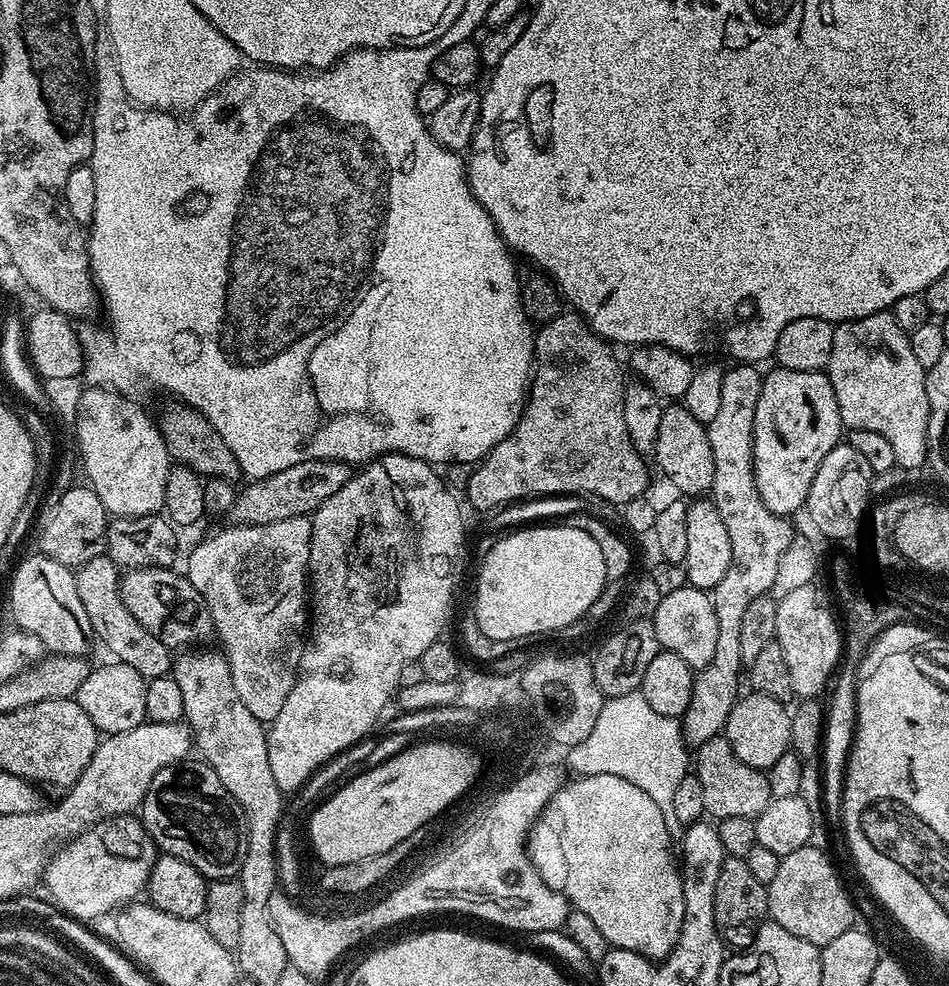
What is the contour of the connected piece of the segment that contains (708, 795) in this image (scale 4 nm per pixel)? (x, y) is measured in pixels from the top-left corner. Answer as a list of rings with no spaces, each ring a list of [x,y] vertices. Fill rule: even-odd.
[[[723,735],[710,738],[699,745],[694,752],[694,774],[702,782],[702,798],[706,801],[705,813],[721,821],[728,818],[753,819],[766,810],[773,794],[768,785],[768,777],[759,768],[746,766]]]

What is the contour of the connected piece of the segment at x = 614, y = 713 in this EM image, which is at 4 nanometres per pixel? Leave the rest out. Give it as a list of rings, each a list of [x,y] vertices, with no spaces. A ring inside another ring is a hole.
[[[638,690],[621,696],[610,696],[605,699],[602,710],[598,714],[598,722],[594,722],[594,730],[582,738],[572,748],[567,749],[568,764],[573,768],[573,773],[580,776],[593,776],[594,774],[614,774],[614,778],[626,778],[633,786],[638,786],[645,794],[654,798],[658,810],[662,810],[662,818],[666,818],[666,830],[672,836],[679,837],[682,826],[674,814],[674,793],[678,782],[690,772],[690,748],[684,742],[682,724],[675,716],[663,716],[658,710],[650,707],[650,702]]]

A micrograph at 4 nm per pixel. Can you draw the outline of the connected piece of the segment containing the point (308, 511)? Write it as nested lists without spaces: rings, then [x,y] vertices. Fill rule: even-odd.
[[[307,460],[298,462],[298,466],[290,466],[290,470],[278,470],[278,474],[252,480],[236,493],[236,501],[230,511],[231,523],[265,524],[282,522],[282,518],[311,517],[322,502],[326,502],[330,494],[338,494],[338,490],[342,490],[353,475],[353,465],[345,464],[343,460]]]

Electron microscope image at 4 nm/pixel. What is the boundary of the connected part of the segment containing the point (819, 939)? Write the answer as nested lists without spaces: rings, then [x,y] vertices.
[[[809,846],[802,850],[794,850],[794,854],[786,854],[780,858],[778,874],[774,874],[774,882],[767,884],[768,913],[771,923],[782,926],[782,930],[790,930],[790,934],[798,934],[806,942],[823,946],[834,942],[846,930],[854,927],[852,920],[852,900],[832,865],[832,860],[817,846]]]

